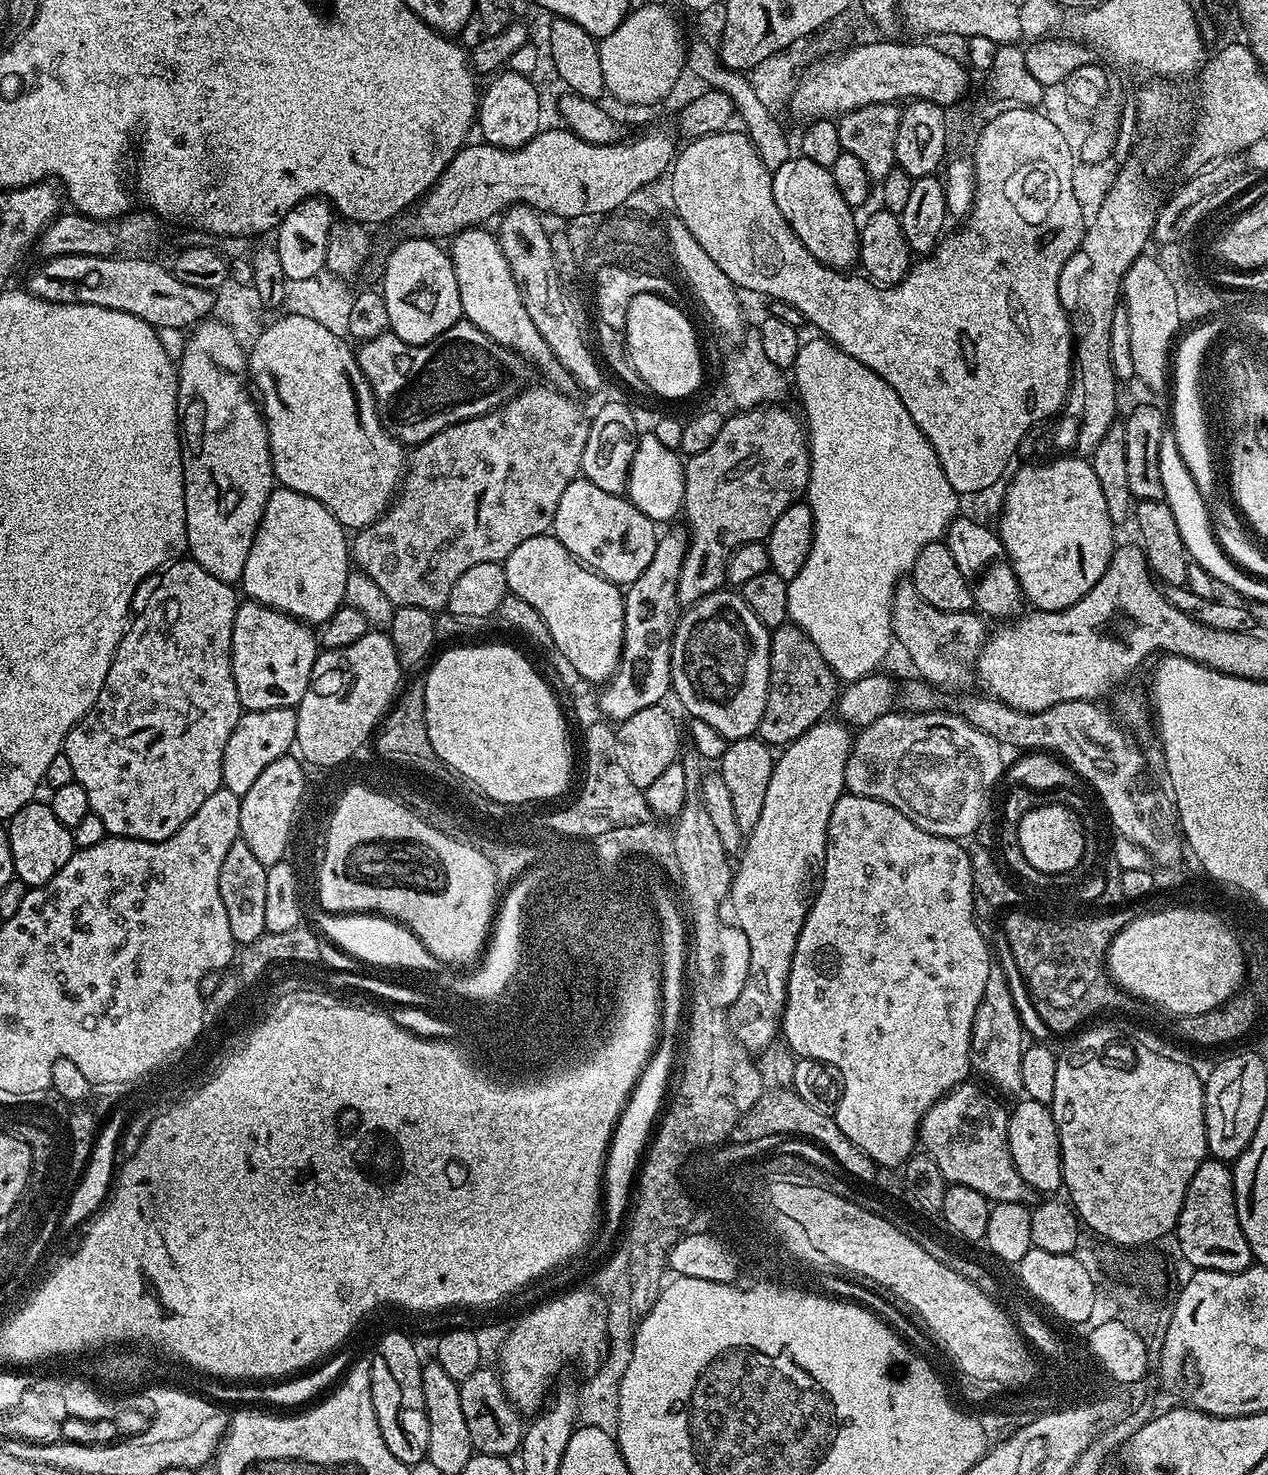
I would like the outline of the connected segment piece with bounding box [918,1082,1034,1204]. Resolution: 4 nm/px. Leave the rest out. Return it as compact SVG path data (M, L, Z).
M965 1082L949 1091L924 1116L918 1133L919 1143L923 1151L932 1156L938 1164L945 1180L949 1185L961 1184L970 1186L970 1190L978 1190L989 1202L1001 1204L1002 1202L1018 1202L1023 1204L1033 1199L1034 1193L1026 1182L1022 1182L1022 1174L1014 1166L1014 1158L1010 1158L1008 1145L1008 1114L1009 1109L996 1100L991 1093L986 1094L972 1082Z

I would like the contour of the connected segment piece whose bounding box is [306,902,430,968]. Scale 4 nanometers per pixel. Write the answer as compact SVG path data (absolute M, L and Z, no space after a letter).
M319 903L307 905L306 914L311 918L311 925L325 938L330 938L339 948L358 958L368 966L376 963L404 964L404 966L422 966L428 968L430 953L422 946L422 942L407 927L375 913L330 913L320 907Z

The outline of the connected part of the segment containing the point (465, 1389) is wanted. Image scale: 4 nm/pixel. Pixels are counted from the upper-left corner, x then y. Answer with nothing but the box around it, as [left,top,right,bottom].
[459,1366,525,1458]

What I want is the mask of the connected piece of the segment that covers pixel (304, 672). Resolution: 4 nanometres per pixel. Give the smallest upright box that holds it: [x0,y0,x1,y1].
[232,599,318,712]

